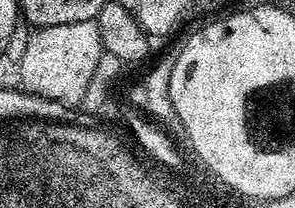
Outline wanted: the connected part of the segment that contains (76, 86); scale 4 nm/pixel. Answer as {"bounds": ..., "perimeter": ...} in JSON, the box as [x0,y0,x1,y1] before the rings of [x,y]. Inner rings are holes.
{"bounds":[19,21,103,108],"perimeter":[[[96,21],[43,26],[32,33],[19,55],[22,72],[20,89],[37,97],[59,101],[70,108],[81,104],[103,53]]]}

